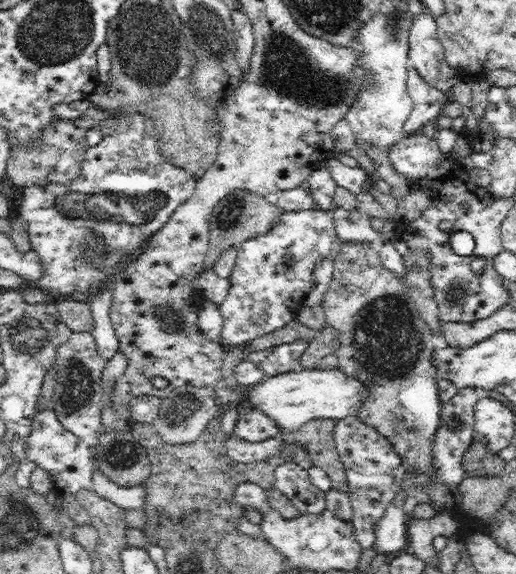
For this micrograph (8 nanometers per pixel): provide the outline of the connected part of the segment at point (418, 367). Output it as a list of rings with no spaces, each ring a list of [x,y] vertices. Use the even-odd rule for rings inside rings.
[[[343,242],[335,260],[335,269],[331,285],[325,291],[322,307],[325,310],[326,324],[334,327],[339,334],[340,346],[336,351],[338,369],[342,373],[355,378],[367,388],[366,398],[359,408],[358,417],[372,425],[384,435],[394,446],[394,450],[402,458],[402,462],[410,471],[419,474],[415,489],[424,492],[433,500],[436,511],[448,511],[452,515],[461,511],[460,502],[463,494],[458,485],[433,482],[433,441],[439,429],[439,417],[442,404],[438,394],[438,370],[433,364],[433,353],[436,349],[431,338],[435,334],[428,323],[423,321],[419,307],[409,296],[402,279],[383,267],[380,255],[375,246],[358,242]]]

